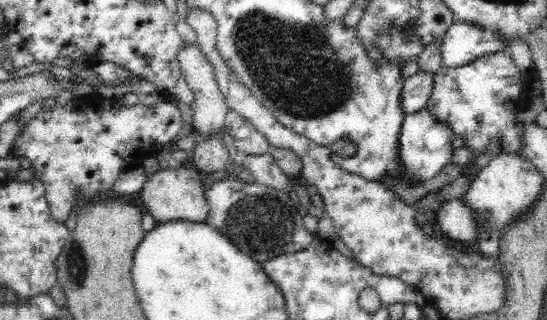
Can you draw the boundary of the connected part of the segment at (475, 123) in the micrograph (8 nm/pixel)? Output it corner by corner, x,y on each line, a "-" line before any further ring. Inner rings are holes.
504,48
499,53
489,53
483,54
483,56
479,56
479,58
475,58
473,62
469,64
465,64
465,66
458,66
452,69
451,67
441,67
435,74
433,78
433,90
431,90
431,96
429,96
429,100
427,100
426,109
430,111
434,118
438,120
438,122
445,123
447,127
451,128
451,131
455,135
455,138
463,139
463,147
471,148
471,157
467,160
465,166
459,170
459,176
465,176
469,180
469,185
474,181
476,174
482,169
481,166
477,163
479,160
479,156
483,154
483,150
491,144
491,142
496,143
501,152
515,152
518,155
522,151
522,138
525,130
527,130
527,125
518,124
518,115
521,110
518,110
515,106
517,106
516,99
530,96
529,82
524,79
523,72
517,65
515,65
515,61
511,59
511,53
509,48

